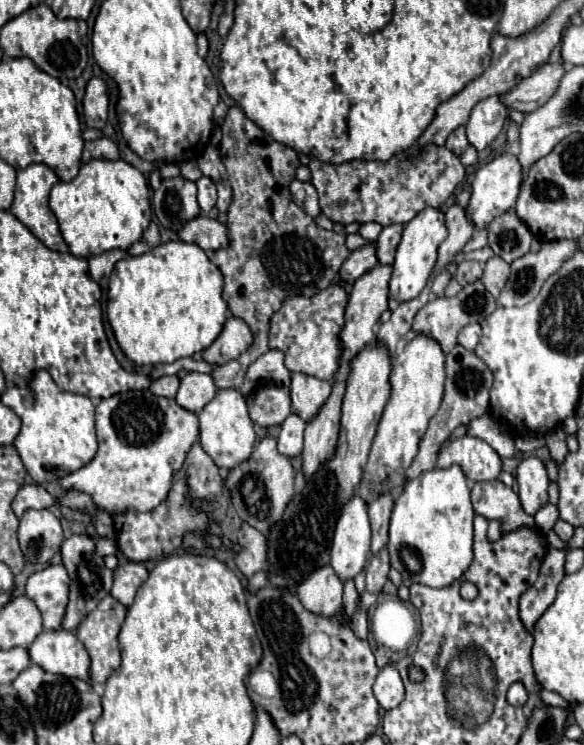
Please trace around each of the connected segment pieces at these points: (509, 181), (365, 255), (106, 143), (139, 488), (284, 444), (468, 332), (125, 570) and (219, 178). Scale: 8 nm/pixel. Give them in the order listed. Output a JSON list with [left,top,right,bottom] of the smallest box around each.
[[466,156,522,228],[340,244,376,282],[82,138,118,162],[62,390,198,514],[278,414,306,458],[458,324,482,350],[110,562,148,606],[198,146,232,212]]

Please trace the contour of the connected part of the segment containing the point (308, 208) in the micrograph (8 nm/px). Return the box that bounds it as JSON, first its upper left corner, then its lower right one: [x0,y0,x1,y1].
[290,180,320,218]

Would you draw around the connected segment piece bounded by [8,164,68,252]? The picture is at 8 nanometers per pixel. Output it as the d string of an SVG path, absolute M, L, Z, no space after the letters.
M30 164L26 168L20 168L16 174L16 192L14 192L14 200L10 206L10 214L14 214L40 242L44 242L50 250L58 250L58 252L66 252L68 246L62 240L62 234L58 230L58 222L48 206L48 196L52 186L58 182L60 178L54 174L54 170L50 170L50 166L46 164Z

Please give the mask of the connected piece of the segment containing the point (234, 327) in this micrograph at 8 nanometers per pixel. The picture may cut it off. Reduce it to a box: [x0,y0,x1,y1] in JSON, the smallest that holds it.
[202,316,252,366]

